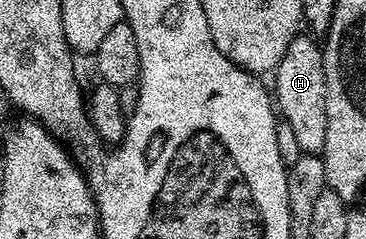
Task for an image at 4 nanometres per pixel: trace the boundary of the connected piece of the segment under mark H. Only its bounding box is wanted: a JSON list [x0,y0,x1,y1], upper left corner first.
[272,34,328,154]

